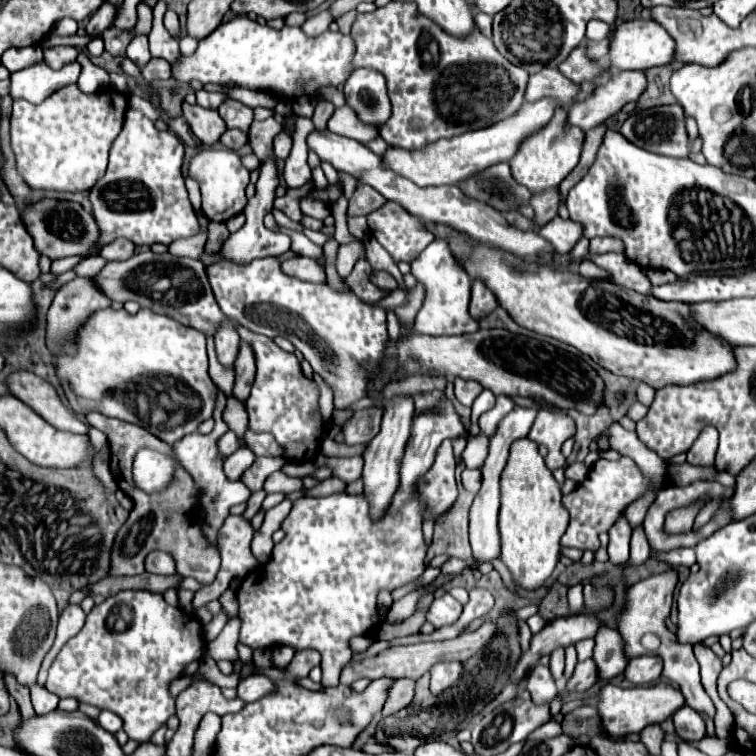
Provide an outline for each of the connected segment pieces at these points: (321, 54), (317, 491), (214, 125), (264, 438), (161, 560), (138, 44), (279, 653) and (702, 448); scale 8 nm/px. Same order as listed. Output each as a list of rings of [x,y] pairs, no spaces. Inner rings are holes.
[[[236,15],[204,37],[192,55],[180,53],[170,69],[178,83],[232,83],[236,87],[270,91],[284,99],[296,99],[300,95],[318,95],[326,85],[340,87],[350,77],[352,57],[354,41],[350,35],[326,31],[320,37],[306,37],[300,27],[274,31],[246,15]]]
[[[330,477],[319,482],[314,488],[306,490],[307,496],[321,497],[336,492],[342,492],[346,488],[346,484],[337,477]]]
[[[184,103],[182,111],[184,111],[184,119],[188,121],[192,133],[204,145],[214,145],[220,139],[220,135],[226,131],[222,117],[212,109],[204,109],[204,107],[198,107],[198,105]]]
[[[246,431],[244,435],[248,447],[256,453],[256,455],[264,455],[264,457],[282,457],[282,447],[274,441],[272,435],[268,433],[254,433],[254,431]]]
[[[152,551],[146,557],[146,571],[156,573],[156,575],[174,575],[176,567],[174,567],[174,559],[172,555],[164,553],[164,551]]]
[[[136,35],[134,41],[130,41],[126,57],[130,57],[134,63],[140,67],[150,61],[150,51],[148,51],[148,37],[146,35]]]
[[[280,645],[280,647],[274,649],[272,659],[274,659],[274,663],[276,663],[278,667],[286,667],[286,665],[292,661],[294,653],[296,653],[294,647],[290,647],[290,645]]]
[[[714,427],[702,429],[702,435],[698,435],[698,441],[688,451],[688,463],[714,465],[716,447],[718,447],[718,431]]]

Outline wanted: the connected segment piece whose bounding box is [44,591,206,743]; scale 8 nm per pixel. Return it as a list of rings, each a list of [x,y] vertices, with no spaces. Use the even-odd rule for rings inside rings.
[[[116,593],[114,597],[104,599],[104,603],[94,605],[80,633],[68,639],[68,643],[56,655],[44,687],[58,697],[76,697],[82,703],[114,711],[124,721],[124,731],[128,733],[128,737],[138,743],[146,743],[150,741],[154,731],[164,725],[170,715],[176,713],[174,699],[168,693],[168,683],[180,677],[180,671],[190,661],[202,659],[204,649],[206,645],[200,621],[178,607],[170,607],[160,593]]]

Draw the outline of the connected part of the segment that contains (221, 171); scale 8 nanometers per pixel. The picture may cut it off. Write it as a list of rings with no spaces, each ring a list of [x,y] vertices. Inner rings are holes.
[[[210,147],[199,151],[191,160],[188,167],[188,177],[198,181],[202,193],[202,211],[210,221],[228,221],[230,217],[238,215],[246,207],[244,189],[250,181],[248,169],[242,167],[238,153],[230,149],[214,149]]]

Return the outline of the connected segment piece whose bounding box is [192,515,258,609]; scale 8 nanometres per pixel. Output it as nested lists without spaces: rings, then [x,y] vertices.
[[[228,515],[222,529],[218,531],[218,553],[220,553],[220,569],[218,577],[212,585],[203,587],[194,594],[192,606],[194,609],[216,601],[230,585],[234,577],[246,577],[256,567],[258,561],[254,561],[250,551],[250,541],[254,537],[254,529],[250,521],[246,521],[242,515]]]

